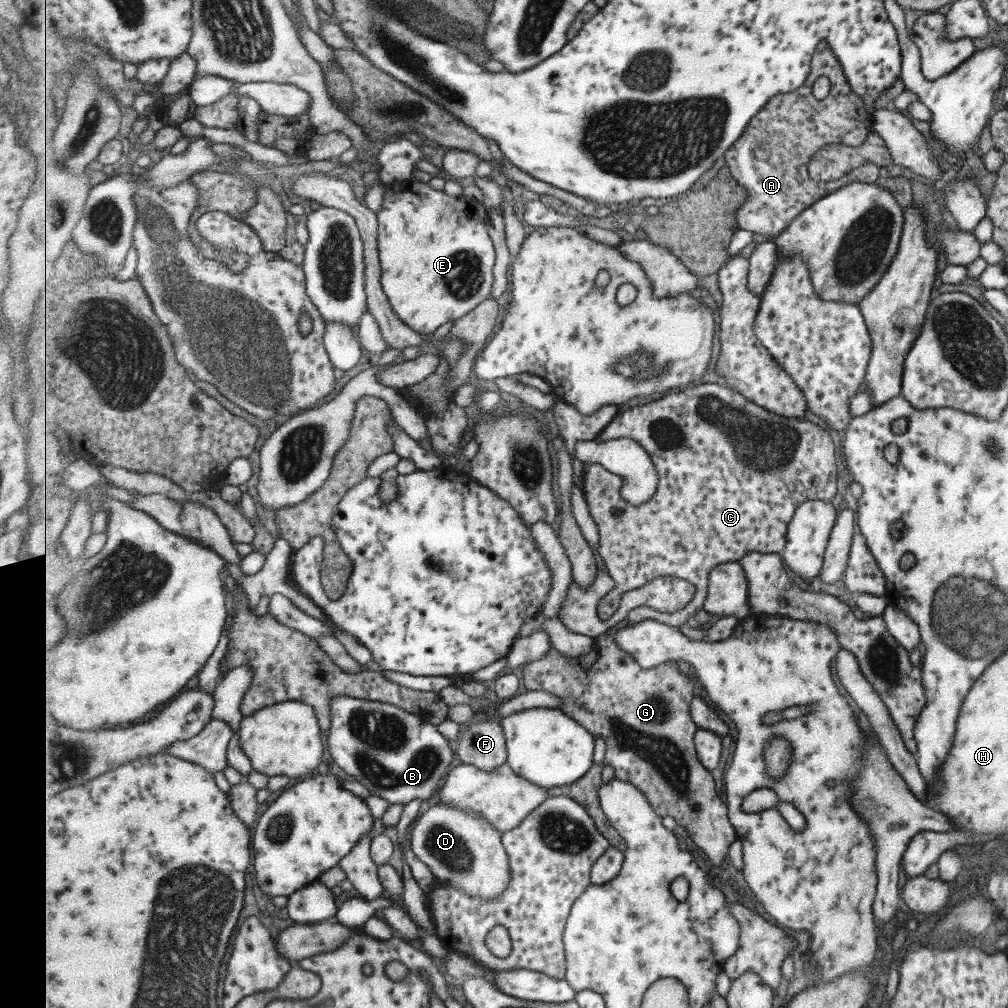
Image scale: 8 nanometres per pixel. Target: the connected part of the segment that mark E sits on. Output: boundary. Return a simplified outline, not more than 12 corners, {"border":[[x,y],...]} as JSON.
{"border":[[390,185],[382,287],[421,334],[489,299],[475,200]]}

